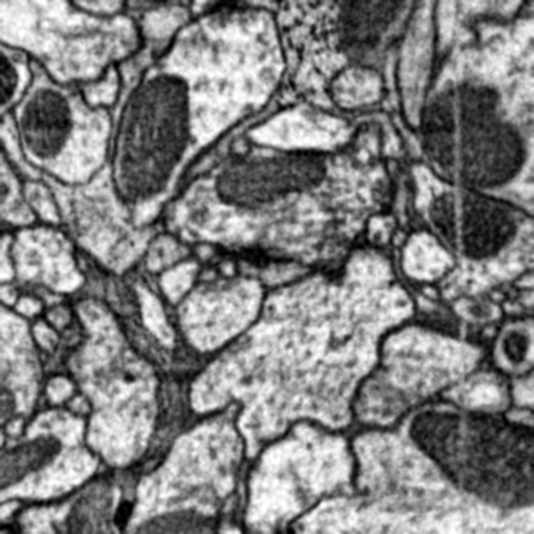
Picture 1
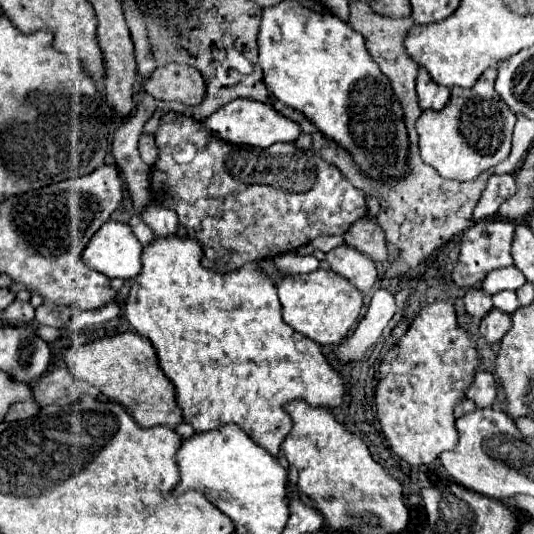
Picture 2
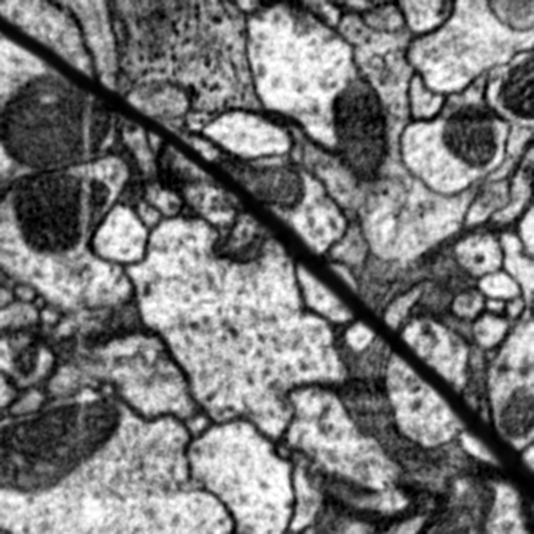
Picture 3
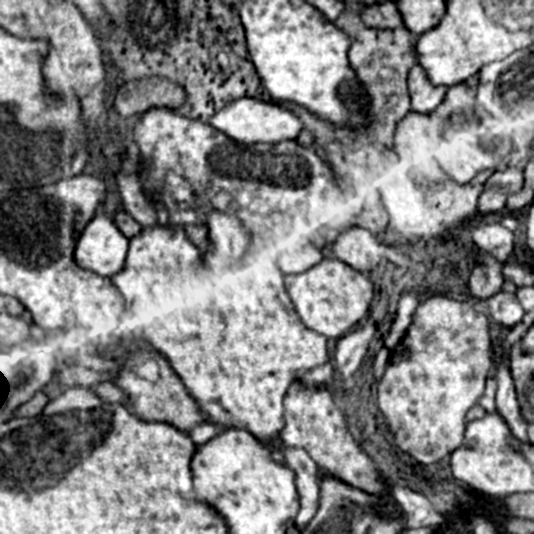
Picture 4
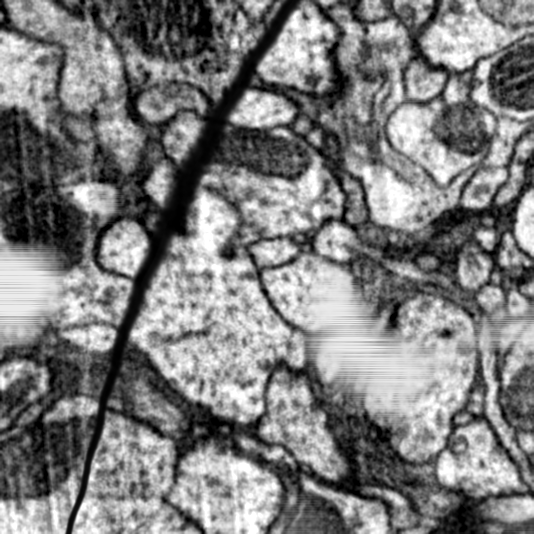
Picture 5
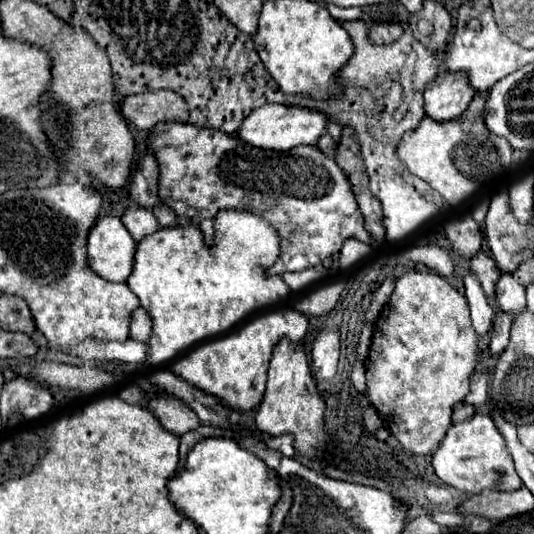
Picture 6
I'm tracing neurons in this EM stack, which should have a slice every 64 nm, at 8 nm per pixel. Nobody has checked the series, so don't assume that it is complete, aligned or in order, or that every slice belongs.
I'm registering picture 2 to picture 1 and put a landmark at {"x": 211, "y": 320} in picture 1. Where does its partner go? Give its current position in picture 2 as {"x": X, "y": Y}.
{"x": 326, "y": 315}

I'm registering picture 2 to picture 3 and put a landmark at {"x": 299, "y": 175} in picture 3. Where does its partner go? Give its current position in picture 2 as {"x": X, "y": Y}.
{"x": 313, "y": 157}

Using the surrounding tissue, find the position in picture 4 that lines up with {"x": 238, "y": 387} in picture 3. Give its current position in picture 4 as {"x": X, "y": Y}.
{"x": 235, "y": 397}

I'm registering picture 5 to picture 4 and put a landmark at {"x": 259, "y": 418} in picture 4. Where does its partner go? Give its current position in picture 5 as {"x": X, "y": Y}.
{"x": 240, "y": 416}

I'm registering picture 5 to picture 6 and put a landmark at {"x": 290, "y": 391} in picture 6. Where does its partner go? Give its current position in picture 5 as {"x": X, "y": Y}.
{"x": 289, "y": 404}

